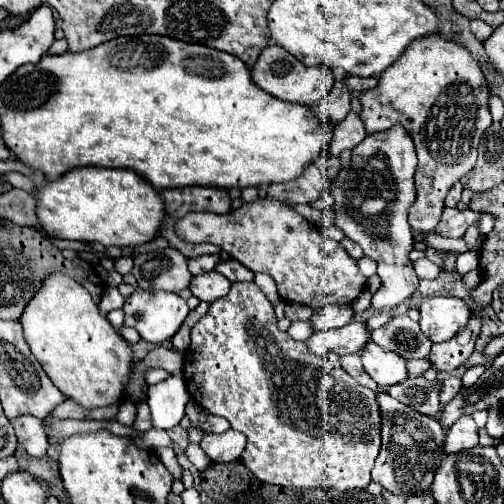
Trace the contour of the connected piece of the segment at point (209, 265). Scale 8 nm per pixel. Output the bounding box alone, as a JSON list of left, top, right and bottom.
[188,255,220,275]

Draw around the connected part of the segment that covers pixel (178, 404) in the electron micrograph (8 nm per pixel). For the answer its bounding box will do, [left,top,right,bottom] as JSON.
[148,375,190,431]

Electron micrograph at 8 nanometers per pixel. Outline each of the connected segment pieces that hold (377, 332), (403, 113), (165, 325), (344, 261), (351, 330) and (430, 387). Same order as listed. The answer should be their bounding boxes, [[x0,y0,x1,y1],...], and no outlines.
[[372,315,434,361],[360,35,492,231],[122,287,190,345],[176,197,366,309],[306,321,370,355],[388,377,442,419]]

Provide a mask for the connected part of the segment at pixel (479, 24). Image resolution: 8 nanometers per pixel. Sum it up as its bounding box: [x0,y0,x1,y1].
[470,21,494,41]

